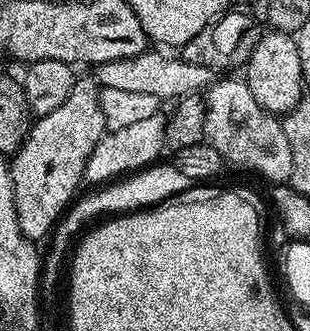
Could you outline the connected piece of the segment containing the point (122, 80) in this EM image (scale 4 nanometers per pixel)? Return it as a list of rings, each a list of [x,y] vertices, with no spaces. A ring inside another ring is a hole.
[[[157,48],[146,49],[144,54],[127,60],[107,60],[95,68],[98,87],[119,88],[126,92],[144,92],[162,100],[180,100],[187,94],[208,91],[215,81],[215,72],[203,64],[187,64],[180,56],[168,58],[168,53]]]

